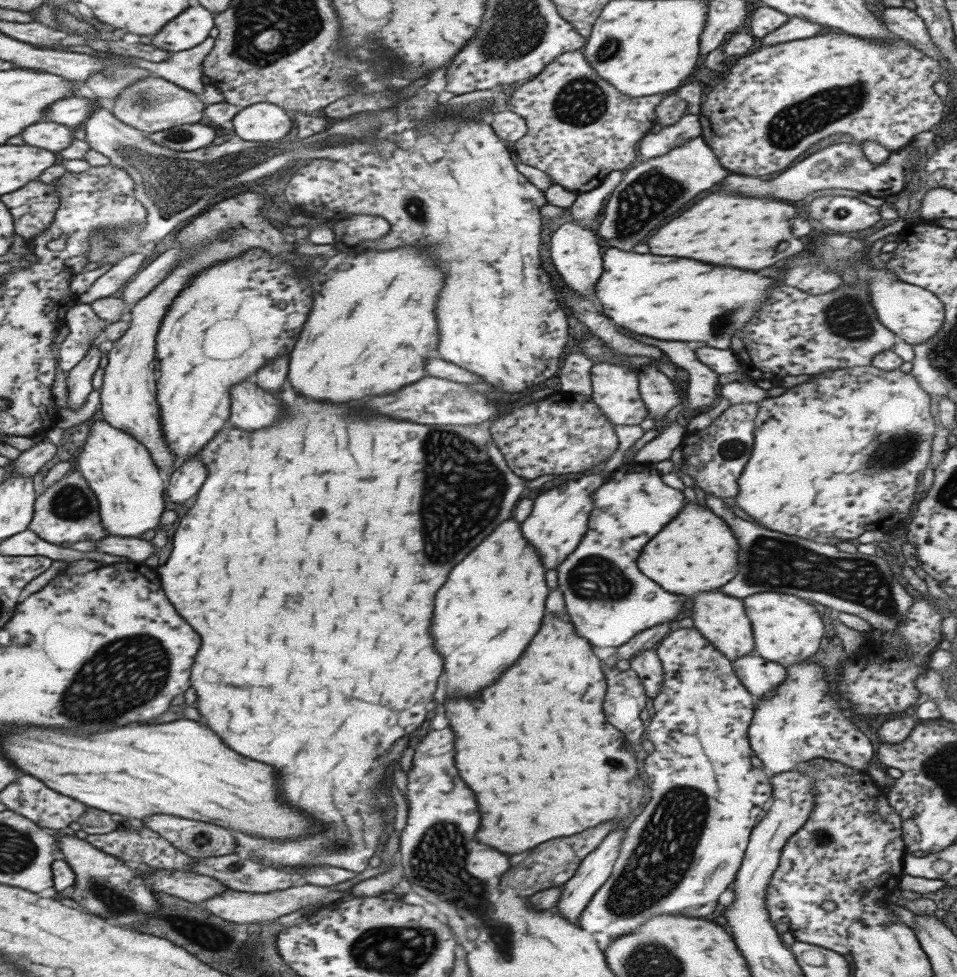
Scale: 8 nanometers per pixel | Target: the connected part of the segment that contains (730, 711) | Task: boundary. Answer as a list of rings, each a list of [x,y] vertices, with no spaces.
[[[673,628],[669,634],[663,634],[661,644],[655,650],[657,658],[661,660],[661,688],[657,690],[655,698],[647,700],[649,702],[649,710],[655,710],[653,716],[649,718],[649,724],[645,728],[645,736],[653,742],[653,752],[649,756],[641,756],[641,770],[643,776],[649,784],[649,802],[647,806],[641,810],[641,814],[637,814],[633,818],[633,824],[625,826],[623,832],[623,840],[619,844],[619,856],[613,864],[611,876],[607,878],[607,882],[593,894],[593,898],[589,900],[589,906],[585,906],[585,910],[581,912],[581,918],[577,922],[579,928],[583,928],[587,934],[591,934],[591,938],[597,942],[599,950],[605,952],[605,948],[609,946],[609,942],[625,936],[625,934],[633,934],[635,930],[639,930],[641,926],[645,926],[645,922],[649,922],[649,918],[661,918],[661,914],[667,916],[683,916],[683,918],[709,918],[713,916],[719,908],[717,898],[721,892],[725,892],[725,888],[729,886],[729,882],[735,880],[739,866],[743,862],[745,850],[747,850],[747,842],[749,842],[749,834],[755,828],[755,818],[757,814],[765,808],[765,804],[769,804],[771,800],[771,792],[773,786],[767,778],[767,774],[763,770],[757,770],[749,764],[749,734],[747,728],[753,720],[753,712],[757,708],[753,694],[745,692],[745,688],[741,686],[741,682],[735,676],[735,670],[731,666],[731,660],[727,660],[723,654],[719,654],[719,650],[715,650],[699,630],[695,628]]]

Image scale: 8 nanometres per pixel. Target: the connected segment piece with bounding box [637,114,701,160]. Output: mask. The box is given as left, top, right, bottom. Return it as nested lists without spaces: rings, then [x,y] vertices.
[[[687,114],[677,120],[677,124],[663,128],[659,134],[647,134],[639,140],[639,156],[649,160],[649,158],[659,158],[667,152],[671,152],[677,146],[683,146],[685,142],[699,138],[701,134],[701,122],[699,116]]]

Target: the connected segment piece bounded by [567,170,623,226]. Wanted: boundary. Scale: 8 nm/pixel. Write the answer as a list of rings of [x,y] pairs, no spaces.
[[[613,170],[613,172],[609,172],[609,174],[605,176],[605,180],[603,180],[603,184],[599,186],[599,192],[597,192],[595,196],[587,196],[587,198],[577,196],[575,202],[567,208],[567,210],[571,212],[571,218],[573,218],[575,222],[583,224],[583,226],[591,226],[591,222],[593,222],[593,218],[595,218],[601,202],[603,202],[603,196],[609,196],[621,180],[623,180],[621,170]]]

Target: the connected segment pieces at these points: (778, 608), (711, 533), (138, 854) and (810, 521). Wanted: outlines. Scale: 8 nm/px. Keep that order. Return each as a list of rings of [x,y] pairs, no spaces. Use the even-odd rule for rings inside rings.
[[[759,592],[747,596],[743,600],[745,616],[751,620],[755,654],[765,658],[767,662],[781,664],[785,668],[807,662],[807,658],[817,658],[817,650],[821,644],[821,636],[825,634],[825,626],[819,614],[797,596],[779,594],[779,592]]]
[[[687,504],[665,530],[647,542],[637,558],[637,568],[641,574],[657,582],[665,592],[693,598],[699,596],[699,592],[715,592],[733,580],[737,572],[735,552],[737,542],[725,522],[705,508]]]
[[[141,828],[137,832],[127,832],[127,830],[115,830],[109,834],[89,834],[87,838],[83,838],[85,842],[89,842],[91,846],[95,846],[95,850],[101,850],[105,854],[111,854],[113,858],[119,858],[121,862],[127,862],[131,866],[145,862],[149,868],[173,868],[173,870],[191,870],[191,862],[195,858],[183,854],[181,850],[177,850],[171,842],[167,842],[165,838],[161,838],[159,834],[155,834],[149,828]]]
[[[865,366],[865,368],[853,368],[853,370],[835,370],[827,374],[813,376],[809,382],[799,384],[789,388],[785,394],[775,396],[775,398],[765,398],[759,404],[759,414],[755,418],[755,430],[753,430],[753,450],[749,454],[749,460],[737,480],[737,496],[735,496],[735,506],[743,510],[753,522],[767,530],[783,532],[789,536],[799,536],[799,538],[809,538],[809,540],[819,540],[823,542],[829,536],[841,538],[847,542],[849,538],[857,538],[859,534],[867,530],[881,530],[891,532],[897,526],[903,526],[909,508],[915,508],[915,486],[917,486],[917,474],[925,468],[929,462],[931,454],[931,438],[937,430],[931,412],[929,412],[929,400],[931,396],[917,384],[917,380],[911,374],[903,374],[899,370],[883,372],[875,366]]]

